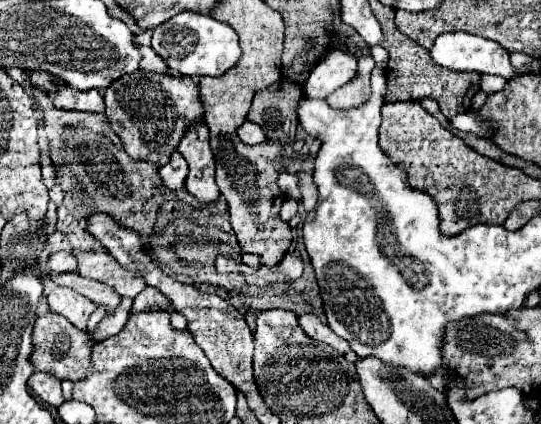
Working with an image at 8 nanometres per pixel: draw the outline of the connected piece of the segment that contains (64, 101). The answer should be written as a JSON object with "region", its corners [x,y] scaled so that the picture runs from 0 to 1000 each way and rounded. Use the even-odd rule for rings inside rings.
{"region":[[[128,200],[109,205],[102,224],[94,224],[98,243],[105,257],[124,257],[124,262],[161,262],[161,267],[190,267],[190,229],[179,210],[168,215],[139,215]]]}

